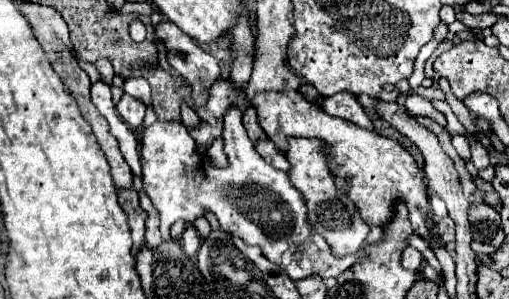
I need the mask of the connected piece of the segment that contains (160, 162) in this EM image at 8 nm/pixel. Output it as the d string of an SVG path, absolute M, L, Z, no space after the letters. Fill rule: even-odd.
M238 108L226 112L222 140L228 166L216 168L212 164L201 164L195 140L180 122L154 122L144 130L140 148L142 180L146 194L160 214L160 232L164 238L170 238L170 226L176 220L182 218L194 224L196 218L212 212L224 232L242 238L248 246L258 246L264 256L276 262L294 282L310 276L338 278L346 268L366 256L366 250L358 250L346 258L330 254L328 242L308 222L304 194L298 194L286 172L270 166L254 150Z

